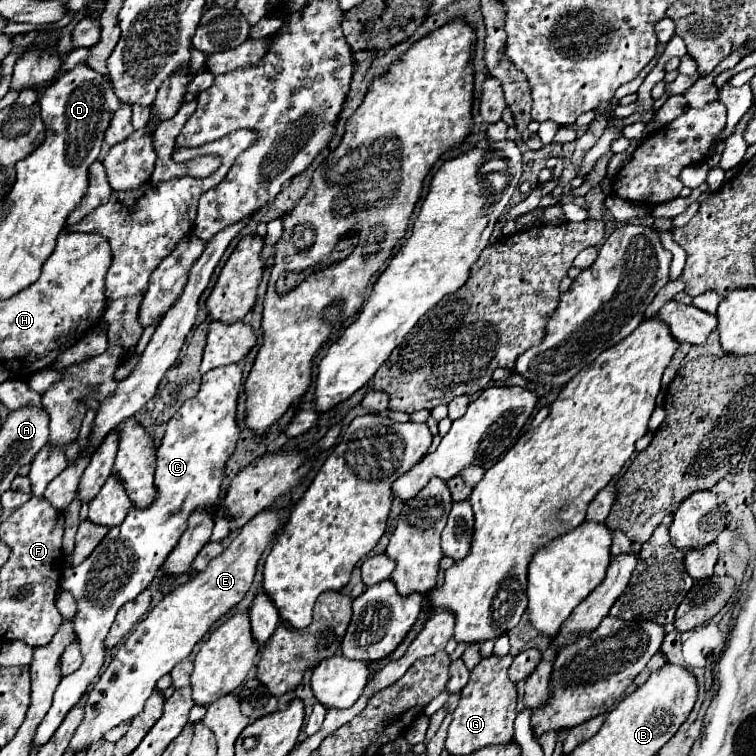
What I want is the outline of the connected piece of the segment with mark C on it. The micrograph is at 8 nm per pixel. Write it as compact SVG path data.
M239 364L213 368L203 374L199 392L191 400L187 400L167 422L167 432L157 450L155 502L145 510L133 508L123 520L123 524L113 526L107 532L107 536L99 542L93 554L89 554L79 566L67 568L63 572L61 588L69 590L77 602L77 614L73 624L77 640L81 644L83 664L77 672L61 678L53 696L53 706L49 708L47 716L35 732L33 746L45 744L55 734L65 714L81 700L89 684L99 676L101 666L105 662L105 638L115 620L117 610L125 602L137 598L159 574L159 568L185 532L189 514L197 508L209 508L209 512L217 510L223 466L233 454L235 444L239 440L235 408L241 386L243 382Z

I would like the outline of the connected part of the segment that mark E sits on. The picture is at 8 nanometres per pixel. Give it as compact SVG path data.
M259 512L239 530L239 534L233 536L227 550L217 556L205 568L205 572L199 572L191 582L185 582L173 592L165 594L165 598L147 614L147 618L129 632L119 652L87 692L85 718L69 740L69 750L73 754L83 752L89 744L101 740L111 728L131 720L143 710L145 700L149 698L157 680L185 660L205 632L245 596L253 582L255 566L279 528L281 522L277 514Z

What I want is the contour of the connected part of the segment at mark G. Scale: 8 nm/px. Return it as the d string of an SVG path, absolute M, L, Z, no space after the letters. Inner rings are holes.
M493 654L483 656L481 662L471 670L469 682L461 690L461 700L453 712L453 722L447 732L445 748L449 750L449 754L471 754L481 746L507 744L513 740L513 720L517 716L517 690L515 684L507 678L511 662L511 654Z

